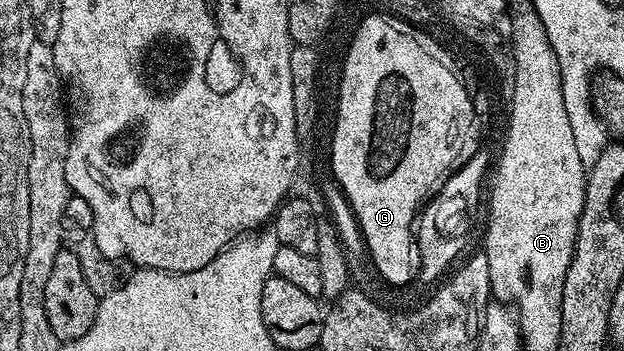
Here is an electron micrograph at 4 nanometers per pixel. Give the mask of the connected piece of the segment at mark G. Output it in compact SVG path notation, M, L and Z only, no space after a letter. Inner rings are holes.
M367 21L364 29L351 34L351 40L344 55L336 120L330 133L330 140L332 139L332 172L330 173L343 189L356 214L361 235L367 245L367 256L371 258L374 267L381 272L383 279L388 280L393 287L411 286L417 276L418 252L417 242L414 240L414 226L417 224L418 214L436 197L450 174L463 167L464 157L468 157L468 153L476 153L472 150L472 113L468 113L468 101L464 101L464 93L460 93L461 87L459 77L454 76L447 65L443 66L433 61L433 54L422 51L420 43L411 40L404 30L399 29L394 23Z

